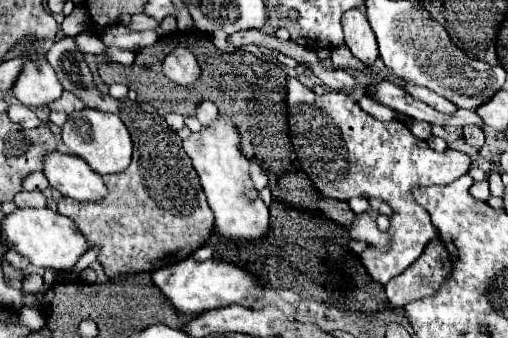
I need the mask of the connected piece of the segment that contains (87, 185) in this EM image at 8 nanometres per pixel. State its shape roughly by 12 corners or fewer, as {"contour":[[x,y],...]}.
{"contour":[[74,154],[44,156],[48,182],[62,196],[96,202],[106,186]]}

